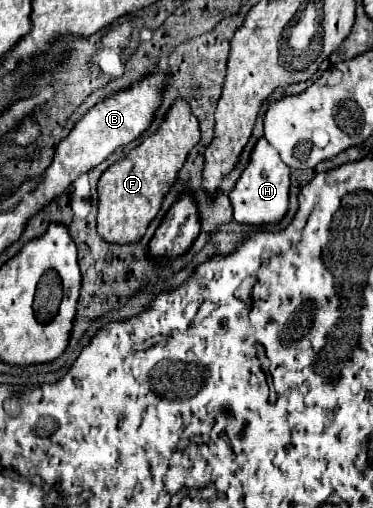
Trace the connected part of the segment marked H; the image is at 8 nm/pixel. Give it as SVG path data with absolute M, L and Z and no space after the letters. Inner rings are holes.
M260 138L246 170L242 172L240 180L236 182L234 190L230 192L230 200L234 206L234 220L240 224L278 224L288 212L288 194L290 194L290 170L280 162L276 150Z

